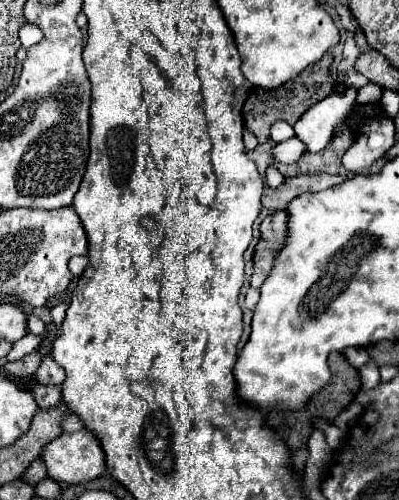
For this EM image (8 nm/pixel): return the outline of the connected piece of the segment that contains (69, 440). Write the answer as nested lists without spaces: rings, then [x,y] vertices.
[[[82,428],[78,432],[64,432],[56,440],[44,446],[42,456],[40,456],[48,468],[48,476],[54,478],[56,482],[66,482],[66,484],[80,484],[94,480],[106,472],[106,460],[104,460],[104,450],[102,444],[98,442],[96,434],[88,428]]]

